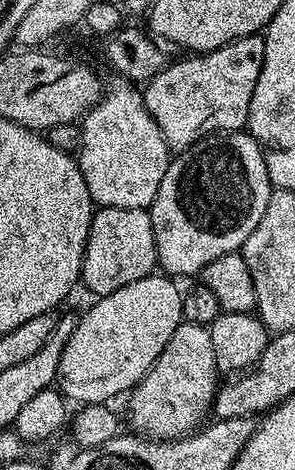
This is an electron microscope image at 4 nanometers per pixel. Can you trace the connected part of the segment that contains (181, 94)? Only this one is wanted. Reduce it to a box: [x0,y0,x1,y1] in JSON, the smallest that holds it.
[142,36,265,151]

